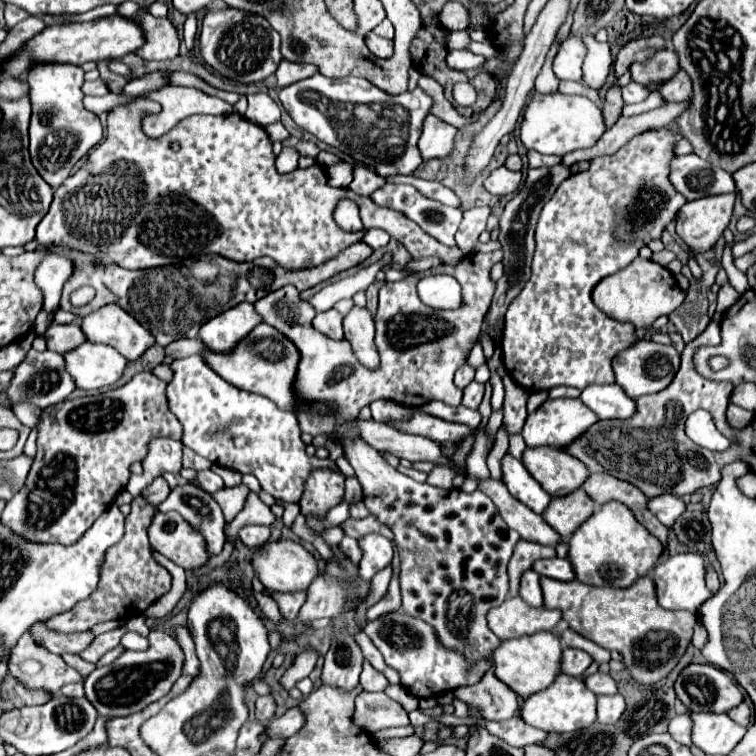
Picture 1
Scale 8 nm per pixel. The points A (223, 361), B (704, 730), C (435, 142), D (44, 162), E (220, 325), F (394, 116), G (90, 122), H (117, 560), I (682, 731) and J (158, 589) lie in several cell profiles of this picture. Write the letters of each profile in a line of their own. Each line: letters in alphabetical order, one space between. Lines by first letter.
A
B
C
D G
E
F
H J
I

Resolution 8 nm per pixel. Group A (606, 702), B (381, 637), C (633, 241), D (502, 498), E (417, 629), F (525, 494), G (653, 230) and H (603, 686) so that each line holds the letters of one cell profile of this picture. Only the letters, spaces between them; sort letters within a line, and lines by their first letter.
A
B E
C G
D
F
H

